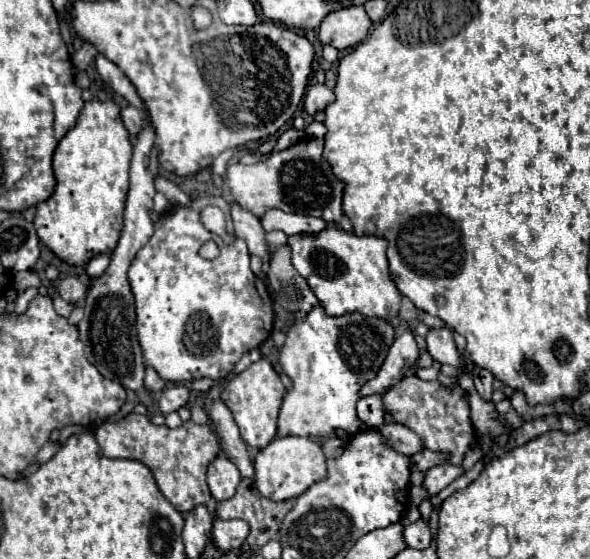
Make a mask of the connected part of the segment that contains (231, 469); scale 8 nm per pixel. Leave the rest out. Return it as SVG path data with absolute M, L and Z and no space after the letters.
M219 455L207 471L207 483L209 483L209 491L217 501L225 501L231 499L235 495L235 489L241 481L239 469L223 455Z

